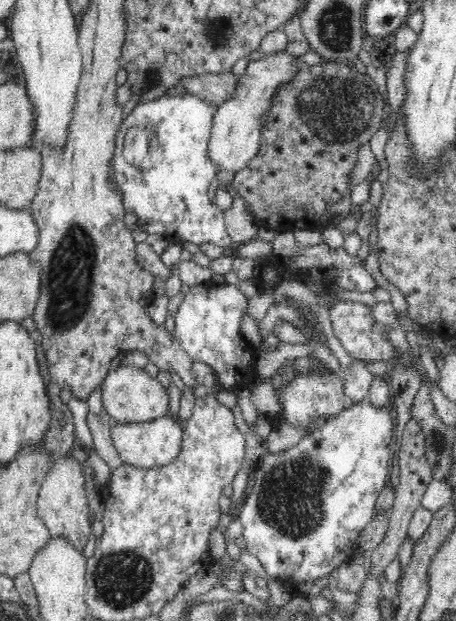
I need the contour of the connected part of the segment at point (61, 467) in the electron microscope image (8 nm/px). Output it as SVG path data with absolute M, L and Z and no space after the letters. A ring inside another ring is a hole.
M63 455L53 460L48 473L42 480L38 494L38 518L43 520L49 534L61 534L73 542L73 546L83 551L91 536L89 523L90 505L87 504L87 484L83 478L83 466L73 455Z

